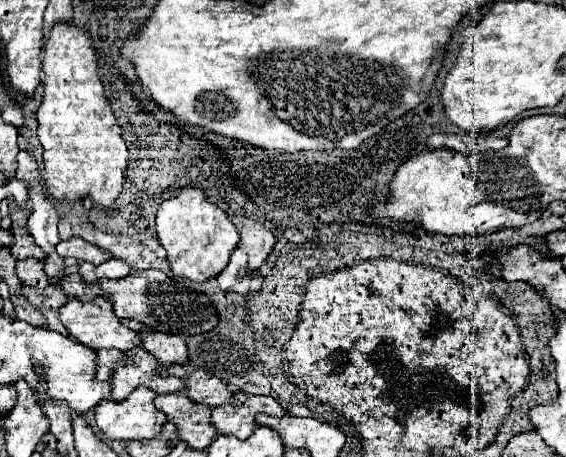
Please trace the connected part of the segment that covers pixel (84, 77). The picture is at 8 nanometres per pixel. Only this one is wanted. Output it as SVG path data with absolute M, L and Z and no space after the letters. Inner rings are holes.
M55 22L45 42L43 52L43 100L37 110L37 134L43 146L43 164L45 164L45 186L49 194L57 200L83 200L89 196L95 204L103 208L111 208L111 204L121 194L123 176L127 168L129 150L125 140L121 138L121 128L113 116L111 102L105 96L103 84L99 80L97 54L91 42L91 36L85 28L75 26L73 22Z

